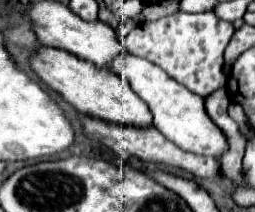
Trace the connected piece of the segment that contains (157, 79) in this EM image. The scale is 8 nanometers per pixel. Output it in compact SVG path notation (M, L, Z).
M120 53L118 59L112 59L110 69L118 73L130 87L136 91L140 99L148 105L152 113L152 125L172 143L176 143L180 149L196 153L196 155L208 155L208 157L220 157L222 151L228 149L228 143L222 135L222 131L210 121L204 109L204 99L192 91L188 91L184 85L176 83L172 77L168 77L160 67L154 63L148 63L146 59L134 57L130 53Z

